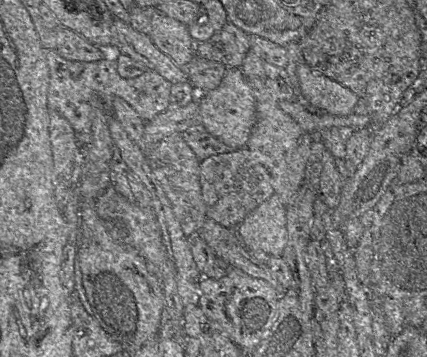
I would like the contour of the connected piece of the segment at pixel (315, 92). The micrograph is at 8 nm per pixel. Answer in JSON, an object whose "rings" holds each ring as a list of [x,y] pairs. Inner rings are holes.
{"rings":[[[305,62],[298,66],[298,77],[303,95],[314,106],[332,115],[354,113],[359,98],[347,87],[312,70]]]}

